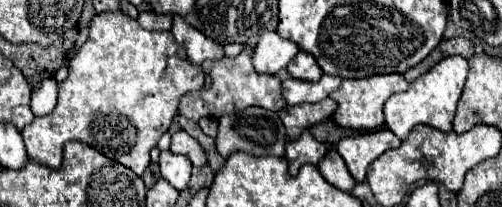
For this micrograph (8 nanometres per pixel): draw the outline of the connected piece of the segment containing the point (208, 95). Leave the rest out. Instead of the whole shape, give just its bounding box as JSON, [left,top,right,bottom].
[178,46,286,122]

